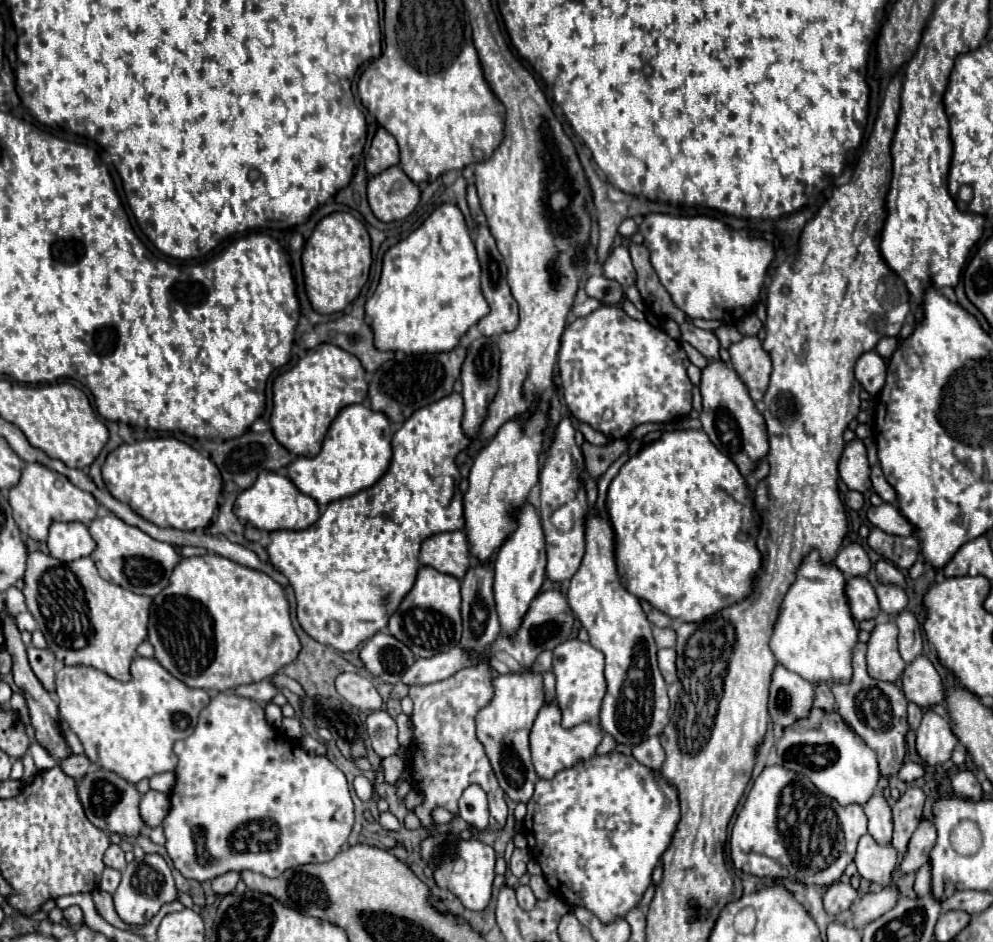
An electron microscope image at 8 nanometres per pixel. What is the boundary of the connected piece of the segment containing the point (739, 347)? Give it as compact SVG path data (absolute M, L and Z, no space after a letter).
M743 337L729 347L731 365L743 379L753 401L761 401L771 379L771 357L757 337Z

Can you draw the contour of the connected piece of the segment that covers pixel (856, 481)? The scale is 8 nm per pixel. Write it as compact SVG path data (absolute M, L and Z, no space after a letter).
M853 439L845 445L843 455L839 459L839 475L849 489L855 489L859 493L871 489L867 449L861 439Z

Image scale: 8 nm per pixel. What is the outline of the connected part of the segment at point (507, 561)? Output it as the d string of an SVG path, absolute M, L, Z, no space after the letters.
M523 505L517 511L517 529L507 537L507 541L497 551L493 569L495 569L495 611L499 615L501 631L515 633L519 629L519 621L523 621L523 613L527 613L531 601L539 593L545 581L545 539L539 523L539 515L533 505Z

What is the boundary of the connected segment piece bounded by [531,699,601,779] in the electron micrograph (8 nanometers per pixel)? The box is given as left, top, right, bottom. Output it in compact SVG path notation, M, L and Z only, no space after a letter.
M557 699L551 703L545 703L535 719L535 725L531 729L531 755L533 755L533 765L535 771L541 779L551 779L557 771L575 765L581 759L589 759L597 745L601 743L601 727L595 721L585 721L579 723L571 729L565 729L561 725L561 709Z

